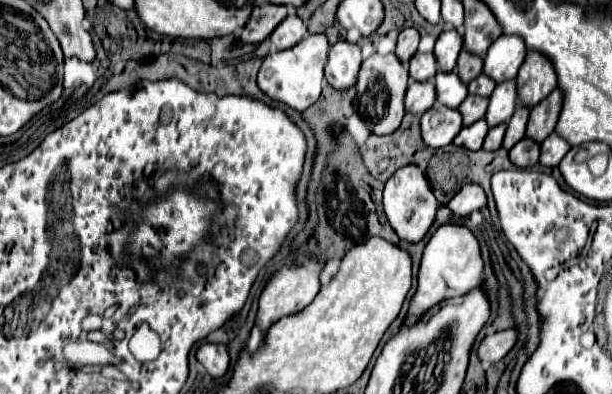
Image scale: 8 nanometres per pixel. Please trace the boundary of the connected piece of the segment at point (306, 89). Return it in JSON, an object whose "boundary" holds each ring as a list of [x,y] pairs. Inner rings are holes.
{"boundary":[[[308,34],[294,48],[268,54],[258,72],[258,88],[268,98],[282,102],[298,112],[304,112],[308,106],[312,106],[320,98],[328,48],[330,46],[328,46],[328,40],[324,34]]]}

